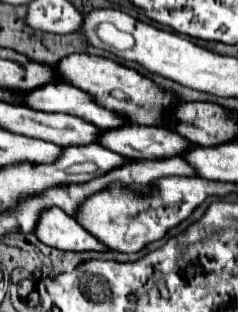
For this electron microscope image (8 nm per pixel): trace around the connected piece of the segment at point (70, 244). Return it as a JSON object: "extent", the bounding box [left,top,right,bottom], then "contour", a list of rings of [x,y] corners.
{"extent":[35,207,105,251],"contour":[[[47,207],[41,211],[35,235],[41,243],[61,249],[61,251],[103,251],[105,245],[99,243],[89,231],[85,231],[73,217],[65,215],[59,207]]]}

